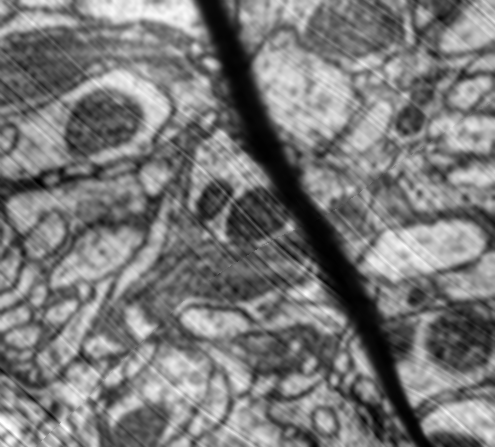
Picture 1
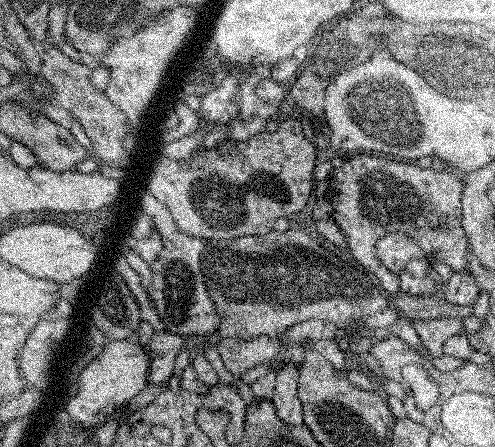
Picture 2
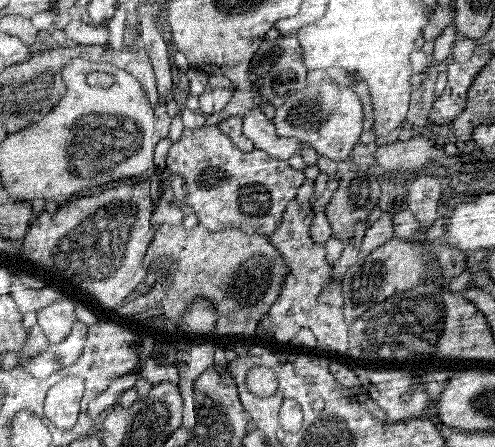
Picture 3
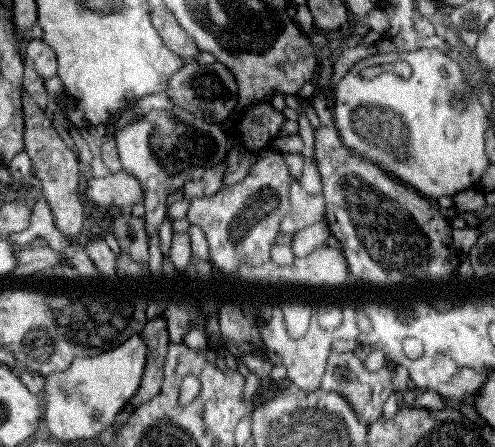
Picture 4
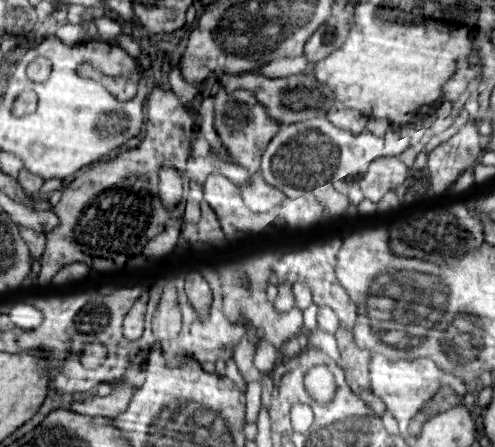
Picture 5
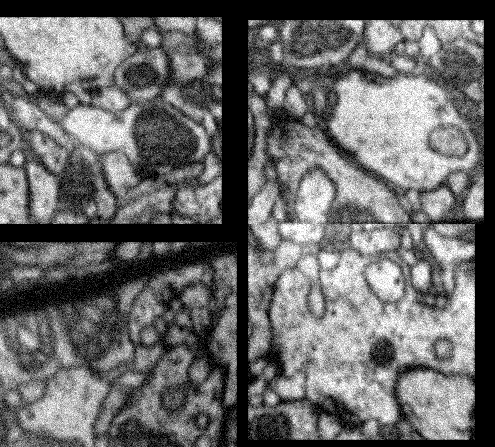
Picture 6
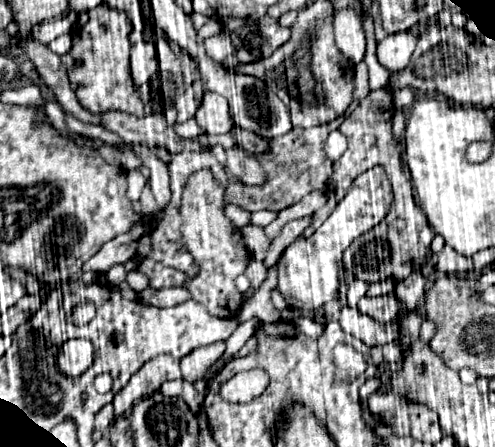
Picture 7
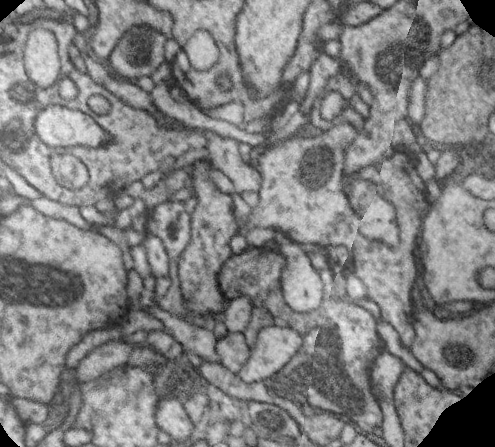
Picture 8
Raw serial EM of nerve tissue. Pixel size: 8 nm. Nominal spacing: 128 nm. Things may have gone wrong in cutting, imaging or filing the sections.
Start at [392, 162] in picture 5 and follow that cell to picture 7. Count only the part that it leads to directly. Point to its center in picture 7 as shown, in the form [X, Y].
[211, 116]

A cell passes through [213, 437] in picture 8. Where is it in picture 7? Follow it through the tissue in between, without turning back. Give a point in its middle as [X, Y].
[219, 47]

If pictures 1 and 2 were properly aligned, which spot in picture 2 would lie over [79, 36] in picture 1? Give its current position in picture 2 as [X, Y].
[413, 31]

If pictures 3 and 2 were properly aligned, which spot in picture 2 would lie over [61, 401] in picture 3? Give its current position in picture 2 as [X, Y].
[429, 388]

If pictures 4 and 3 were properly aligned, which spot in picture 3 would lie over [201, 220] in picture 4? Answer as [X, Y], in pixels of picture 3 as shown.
[289, 177]

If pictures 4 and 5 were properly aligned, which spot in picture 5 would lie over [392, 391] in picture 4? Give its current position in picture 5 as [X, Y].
[108, 394]

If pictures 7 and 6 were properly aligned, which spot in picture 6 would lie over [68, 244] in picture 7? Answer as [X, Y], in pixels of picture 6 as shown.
[97, 313]

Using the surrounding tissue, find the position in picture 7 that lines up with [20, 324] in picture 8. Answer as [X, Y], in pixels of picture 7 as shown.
[15, 164]

